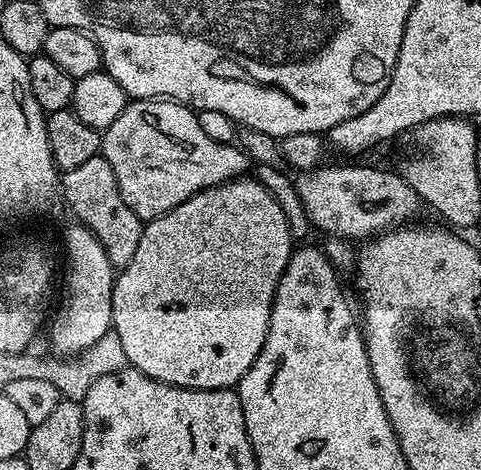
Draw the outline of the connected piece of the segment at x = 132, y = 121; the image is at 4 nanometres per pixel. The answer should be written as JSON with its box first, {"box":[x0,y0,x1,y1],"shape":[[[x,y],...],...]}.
{"box":[101,99,248,221],"shape":[[[136,99],[128,102],[127,107],[121,113],[121,117],[117,117],[117,121],[113,121],[113,125],[109,125],[101,135],[101,154],[105,161],[109,161],[109,165],[113,165],[113,177],[117,177],[117,185],[119,186],[121,197],[125,201],[125,205],[129,205],[129,209],[133,209],[136,217],[144,221],[160,219],[162,215],[169,213],[177,205],[181,205],[186,199],[201,193],[205,189],[246,176],[248,174],[247,155],[237,146],[230,143],[218,143],[209,137],[205,130],[201,129],[201,121],[198,114],[192,108],[185,106],[184,103],[176,103],[173,99]]]}

